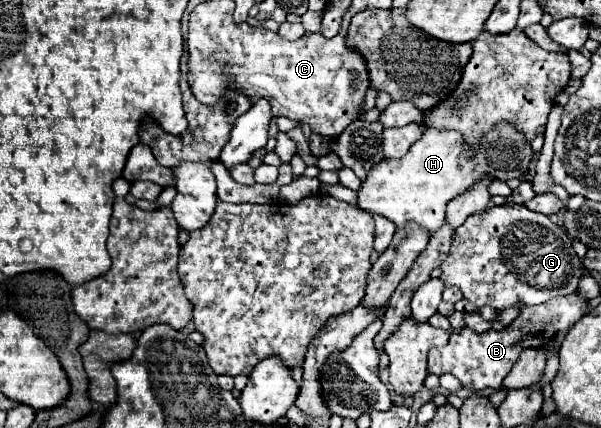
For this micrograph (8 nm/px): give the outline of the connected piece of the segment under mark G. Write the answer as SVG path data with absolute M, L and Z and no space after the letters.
M505 203L499 207L489 207L483 213L469 215L455 231L451 251L441 263L441 281L445 287L457 285L463 291L463 297L473 305L489 305L493 309L513 307L515 303L539 305L553 297L569 295L577 289L577 281L581 277L581 259L575 255L571 243L573 241L563 227L555 225L547 215L527 209L525 205Z

